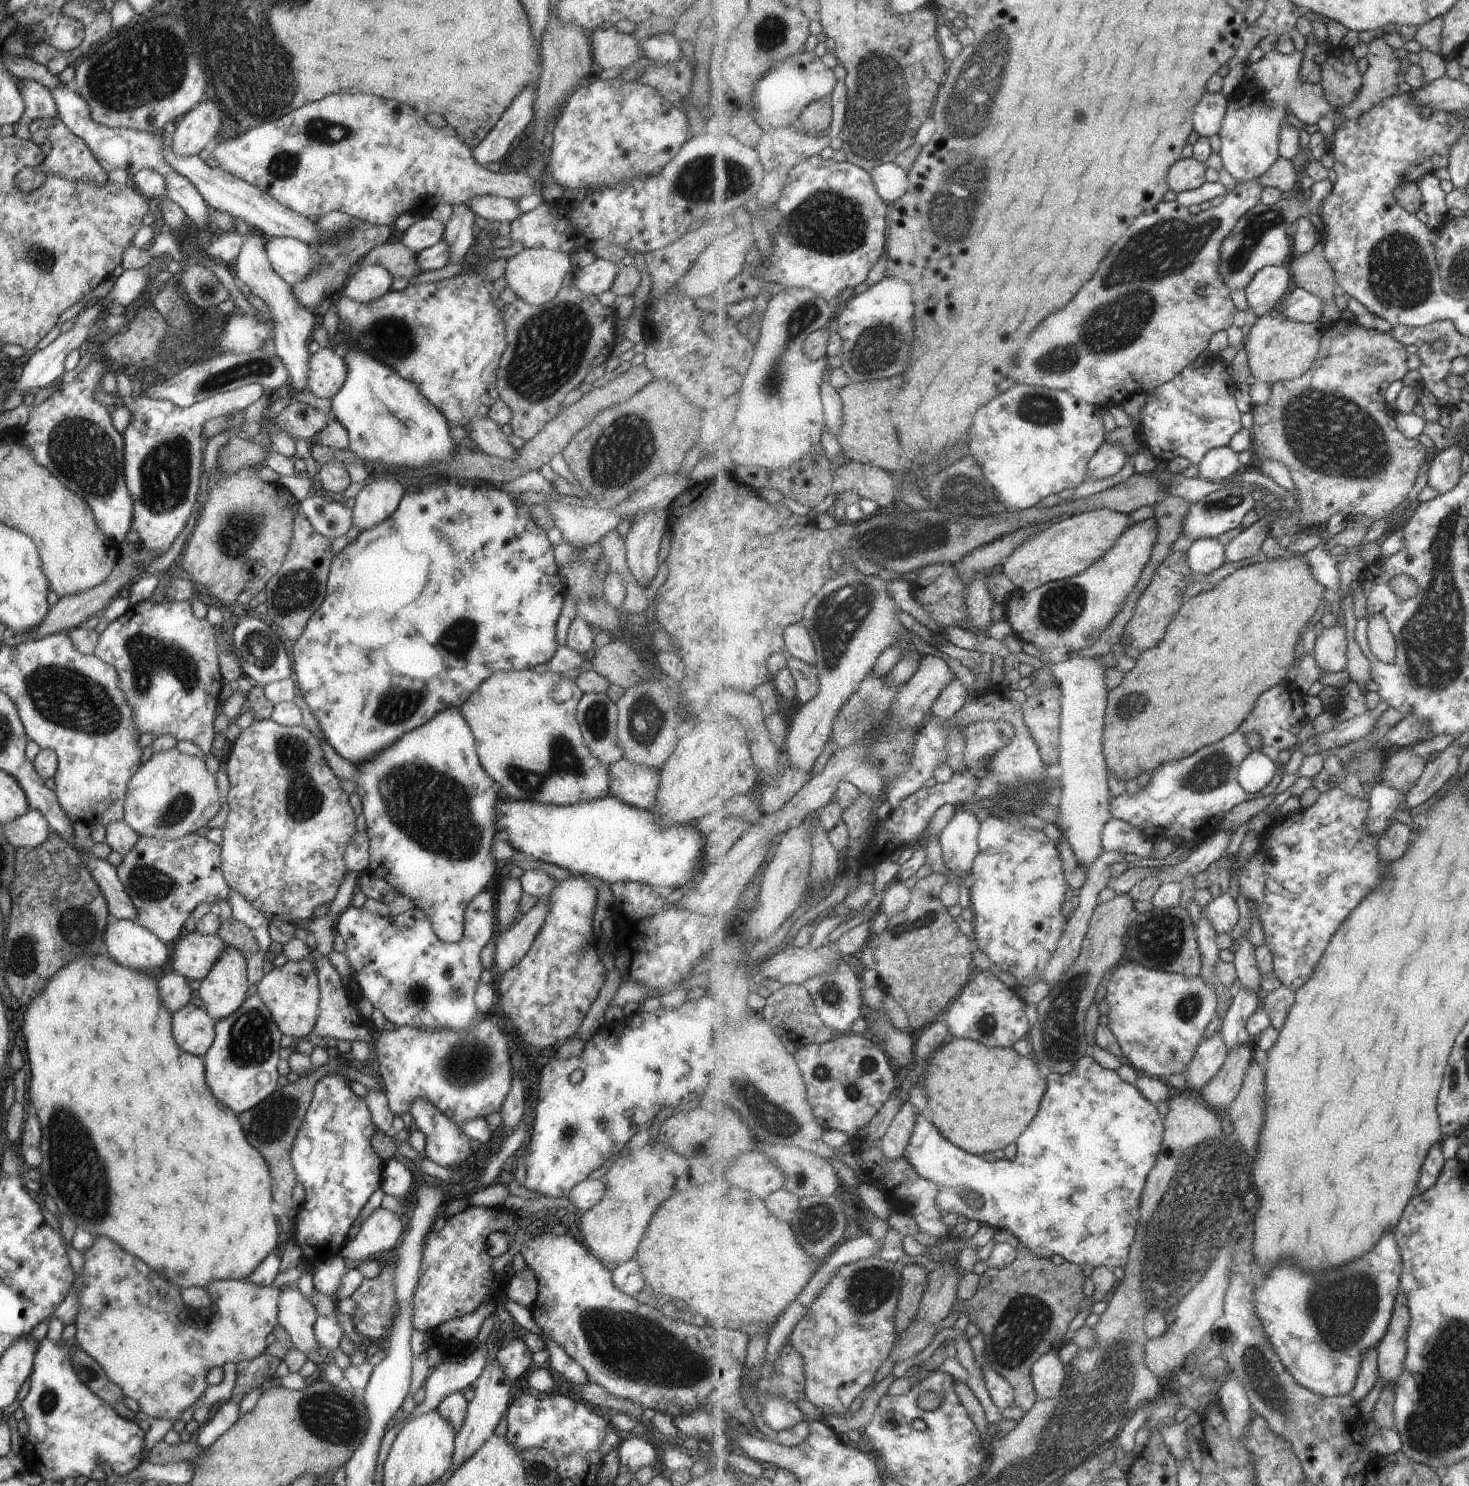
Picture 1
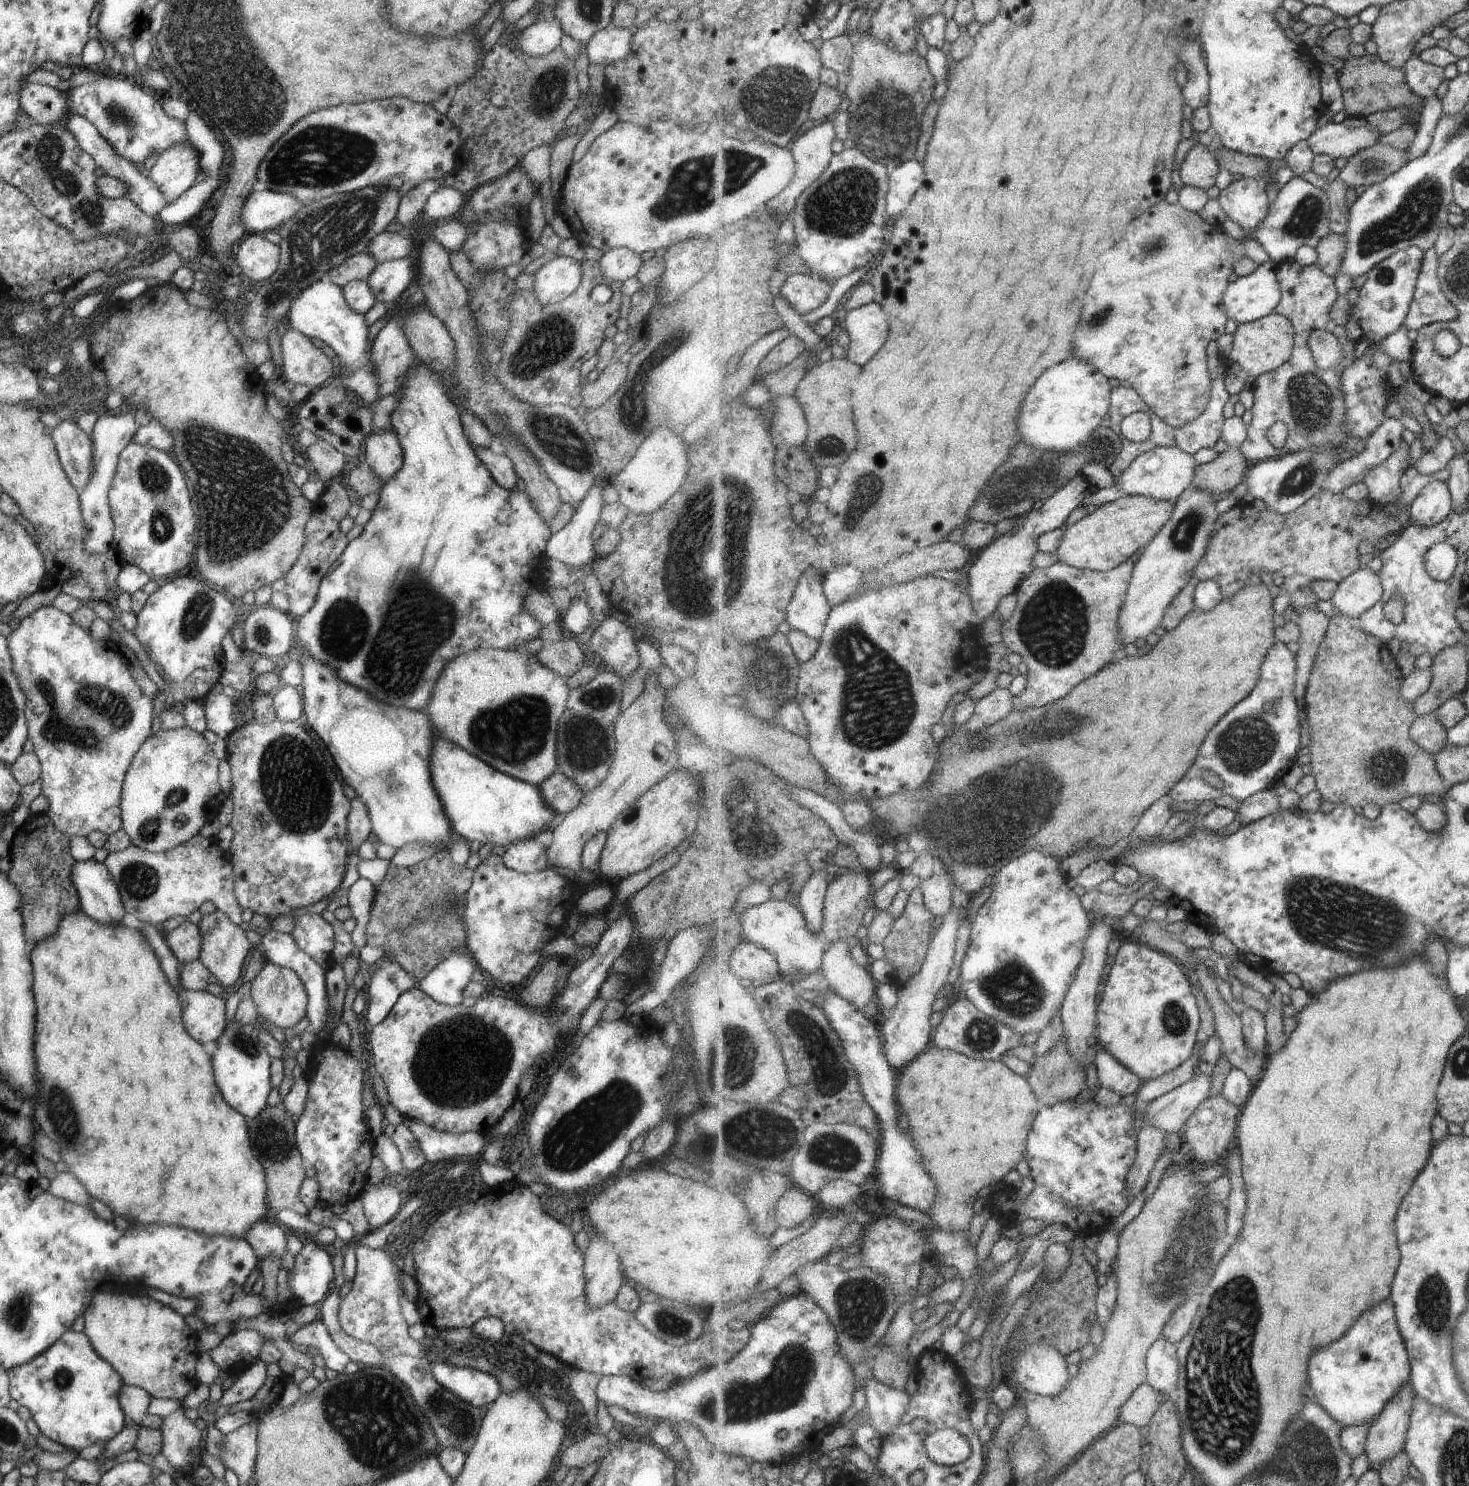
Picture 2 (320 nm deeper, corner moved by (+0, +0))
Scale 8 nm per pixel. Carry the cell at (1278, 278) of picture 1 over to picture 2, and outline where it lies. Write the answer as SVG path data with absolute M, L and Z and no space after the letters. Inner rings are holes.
M1271 260L1262 263L1253 274L1230 283L1222 298L1229 318L1240 325L1275 313L1282 299L1277 268L1278 264Z

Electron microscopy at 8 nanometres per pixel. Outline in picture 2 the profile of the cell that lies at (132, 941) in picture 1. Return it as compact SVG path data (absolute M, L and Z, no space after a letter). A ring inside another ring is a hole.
M93 858L75 861L70 870L70 881L76 888L80 910L89 916L89 918L106 925L121 923L121 918L125 914L125 911L117 892L117 887L102 862L97 862Z

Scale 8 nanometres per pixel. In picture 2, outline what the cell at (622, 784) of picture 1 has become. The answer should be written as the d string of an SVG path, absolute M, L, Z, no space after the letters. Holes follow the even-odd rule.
M551 773L535 785L543 802L561 817L579 804L583 793L561 773Z

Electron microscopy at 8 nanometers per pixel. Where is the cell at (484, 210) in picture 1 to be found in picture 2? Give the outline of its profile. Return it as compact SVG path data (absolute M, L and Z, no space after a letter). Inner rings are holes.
M440 186L426 196L421 211L425 212L430 220L453 218L458 208L464 203L465 197L464 193L454 188Z

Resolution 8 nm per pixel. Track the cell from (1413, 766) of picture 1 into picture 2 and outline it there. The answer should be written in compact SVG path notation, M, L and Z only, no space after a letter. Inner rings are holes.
M1435 712L1419 715L1412 724L1411 736L1433 758L1448 742L1448 730L1438 720Z

